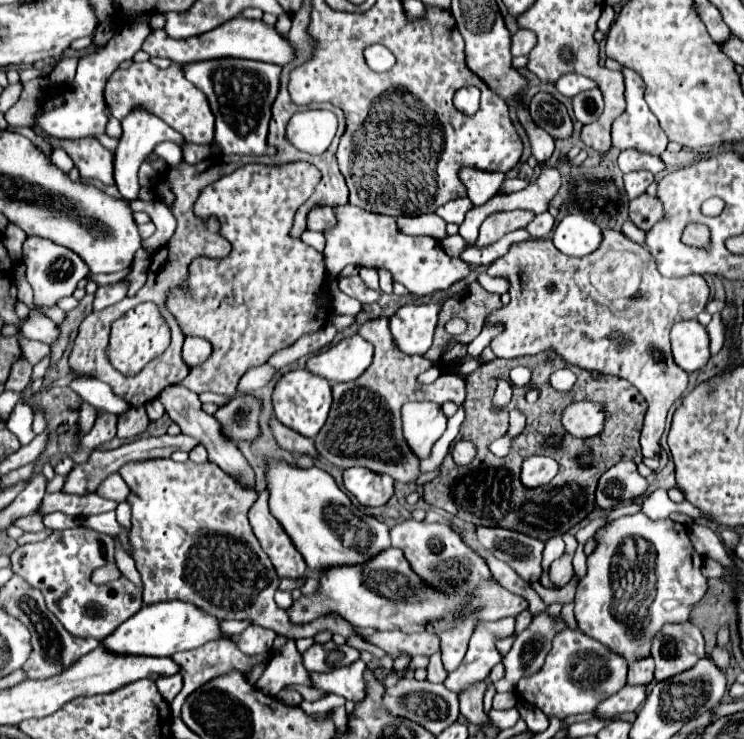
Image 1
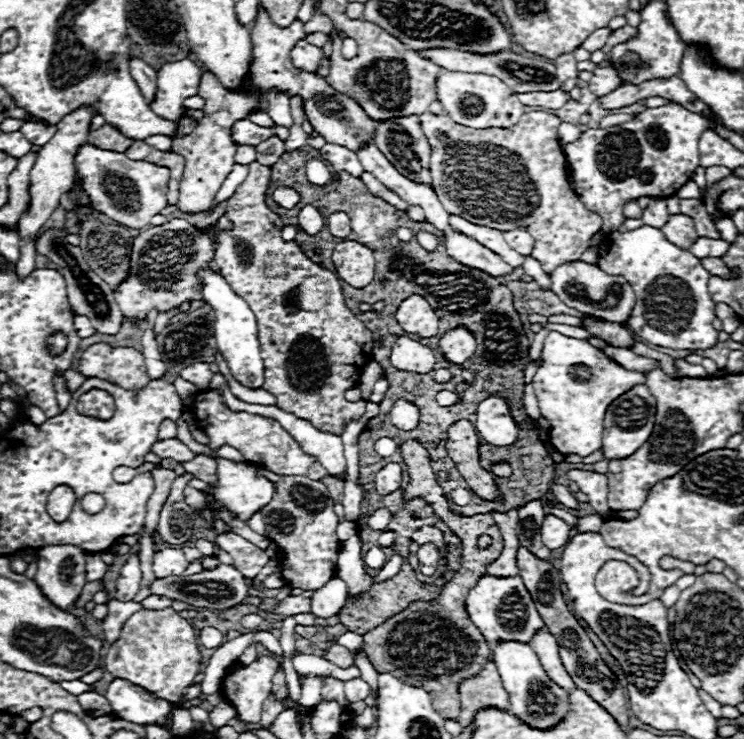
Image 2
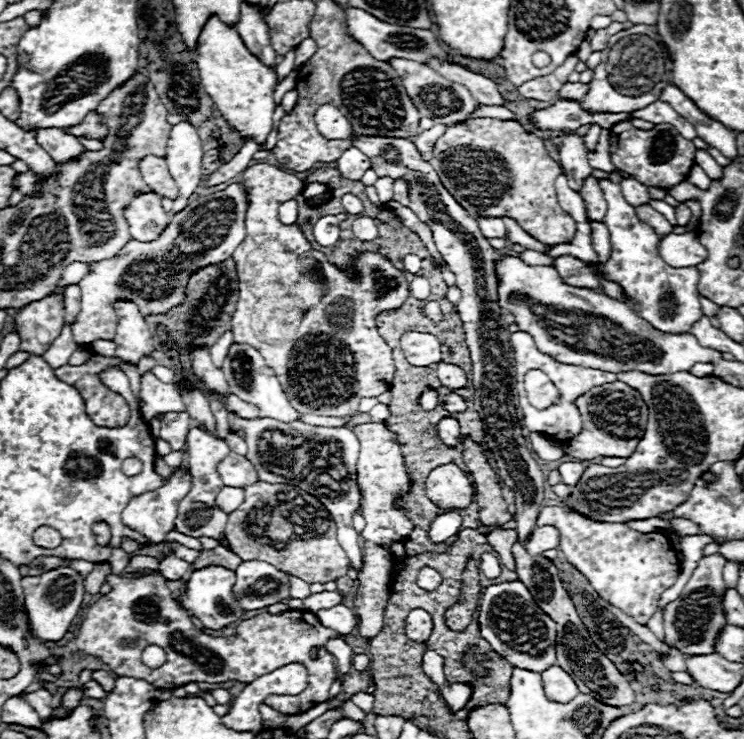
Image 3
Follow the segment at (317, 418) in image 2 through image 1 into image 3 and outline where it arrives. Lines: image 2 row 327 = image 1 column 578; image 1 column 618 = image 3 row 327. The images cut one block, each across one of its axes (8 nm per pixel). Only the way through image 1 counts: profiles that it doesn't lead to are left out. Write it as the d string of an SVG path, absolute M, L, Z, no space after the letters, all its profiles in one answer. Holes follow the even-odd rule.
M254 164L246 168L242 178L242 184L248 184L248 216L246 240L232 254L240 290L238 308L232 316L234 340L250 344L266 358L266 364L276 372L290 404L298 412L336 418L356 416L360 398L384 394L394 380L392 348L380 338L376 316L386 310L384 304L390 304L388 310L394 310L406 302L410 292L408 280L402 270L376 252L362 254L354 268L380 268L380 280L390 280L390 286L368 276L350 280L344 270L330 264L322 252L310 246L300 226L282 224L278 220L278 206L296 198L304 188L304 182L294 174L272 164ZM262 240L280 240L282 244L262 244ZM307 272L312 272L313 277L302 275ZM314 280L322 280L328 292L322 304L302 312L296 306L296 294L304 282L312 284Z

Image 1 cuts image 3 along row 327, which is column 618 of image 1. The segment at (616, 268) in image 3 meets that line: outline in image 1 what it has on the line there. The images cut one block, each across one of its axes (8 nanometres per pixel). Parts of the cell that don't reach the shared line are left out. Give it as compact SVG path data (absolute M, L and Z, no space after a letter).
M566 630L554 638L554 646L546 656L544 666L536 674L520 678L516 694L520 700L540 708L544 714L562 720L570 714L594 712L600 702L626 686L626 672L628 666L624 656L612 652L608 646L580 630Z

